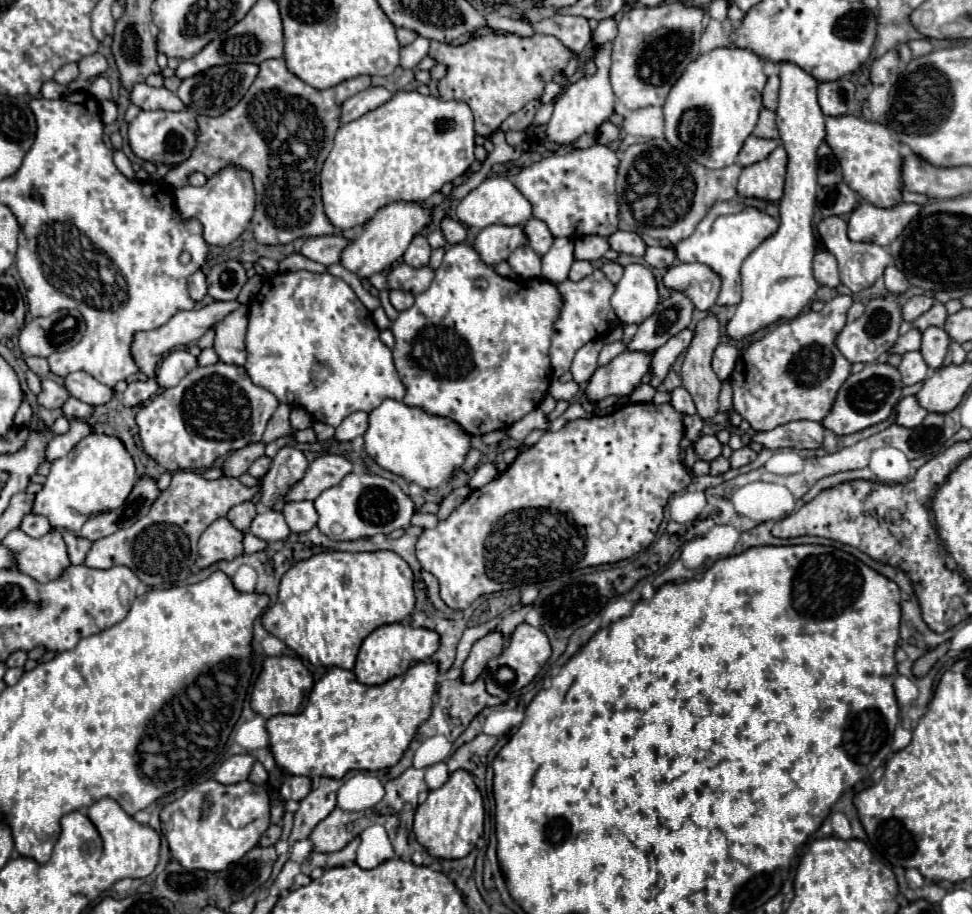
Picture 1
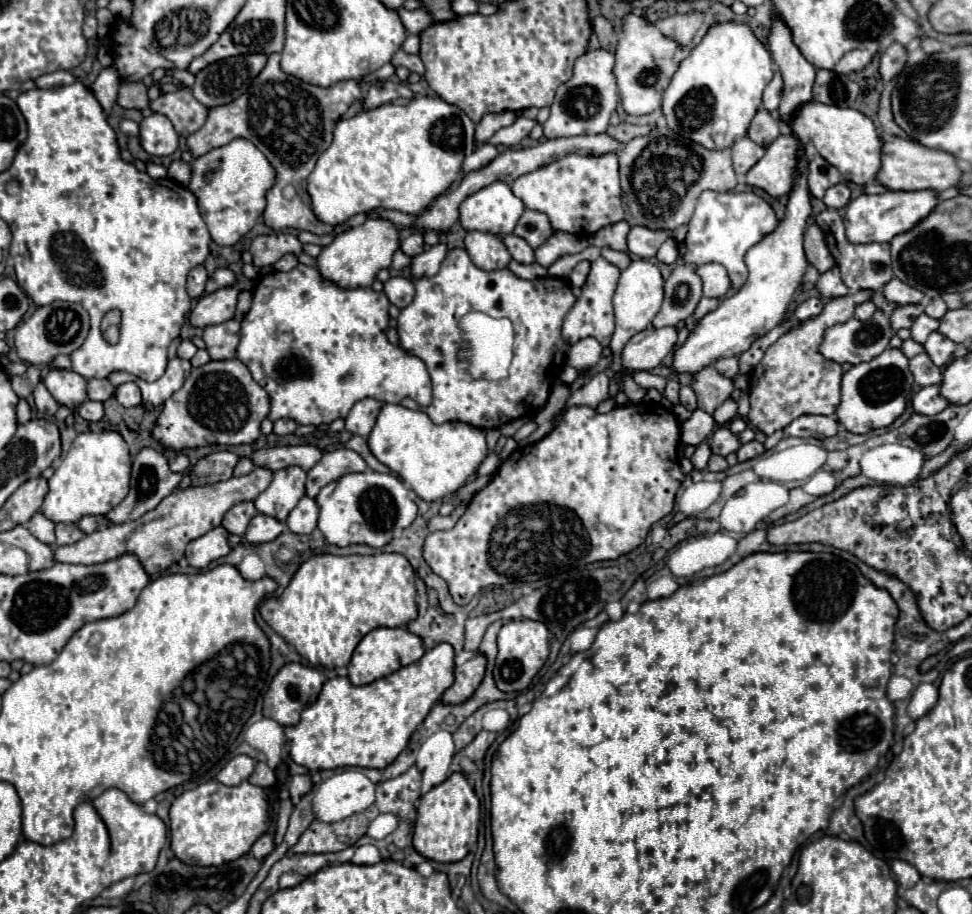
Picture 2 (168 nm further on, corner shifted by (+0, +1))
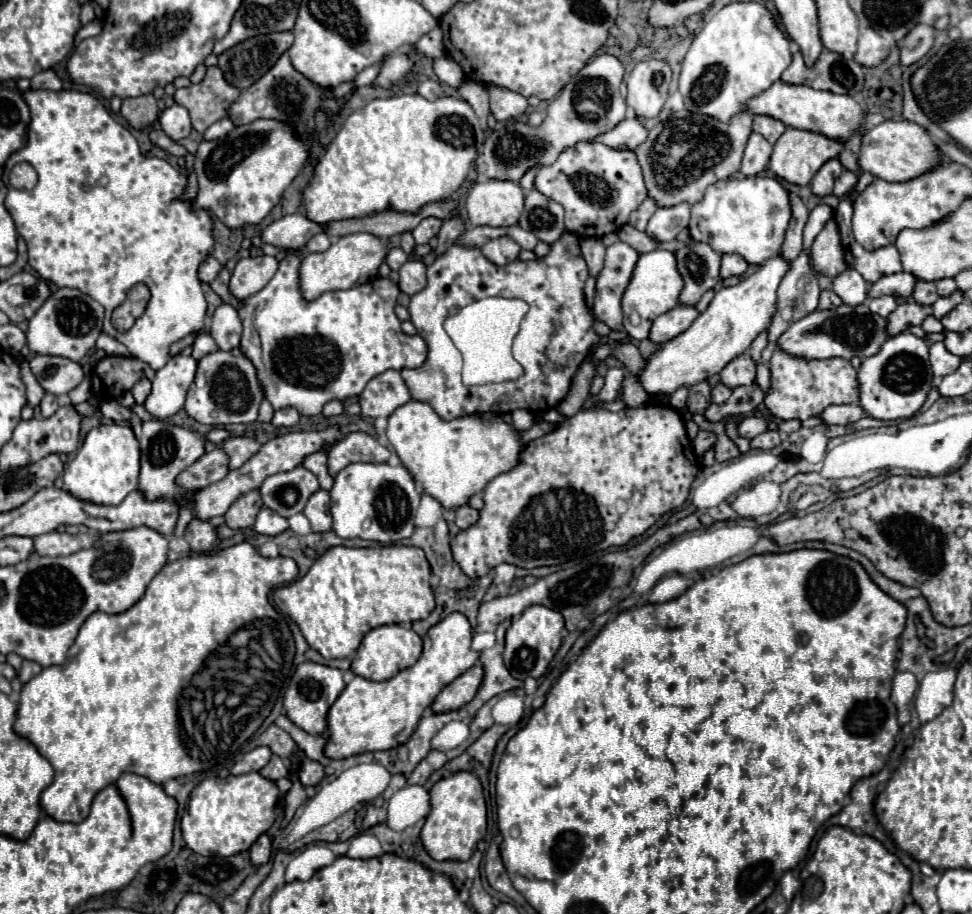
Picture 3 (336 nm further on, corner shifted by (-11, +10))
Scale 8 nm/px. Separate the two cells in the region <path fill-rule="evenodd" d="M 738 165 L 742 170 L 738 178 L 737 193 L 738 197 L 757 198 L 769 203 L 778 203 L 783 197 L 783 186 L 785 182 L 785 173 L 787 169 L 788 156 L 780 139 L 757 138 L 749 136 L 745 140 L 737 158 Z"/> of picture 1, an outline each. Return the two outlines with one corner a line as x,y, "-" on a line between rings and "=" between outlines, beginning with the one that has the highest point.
752,135
747,137
745,144
743,144
741,151
739,151
738,165
741,165
741,167
750,166
755,164
755,162
765,160
779,146
779,143
780,139
757,138
757,136
=
779,143
765,160
742,167
736,188
738,197
778,203
783,197
787,163
787,152

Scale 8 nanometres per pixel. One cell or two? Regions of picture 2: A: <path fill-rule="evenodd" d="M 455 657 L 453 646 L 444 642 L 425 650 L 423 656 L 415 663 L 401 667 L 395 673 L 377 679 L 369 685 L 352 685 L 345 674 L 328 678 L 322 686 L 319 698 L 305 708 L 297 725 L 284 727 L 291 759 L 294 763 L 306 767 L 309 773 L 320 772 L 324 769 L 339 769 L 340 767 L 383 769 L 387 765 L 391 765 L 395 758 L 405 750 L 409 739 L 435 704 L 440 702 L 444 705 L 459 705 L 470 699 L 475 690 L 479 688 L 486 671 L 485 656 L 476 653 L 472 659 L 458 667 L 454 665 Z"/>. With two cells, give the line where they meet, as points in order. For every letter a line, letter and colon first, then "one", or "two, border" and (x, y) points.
A: two, border (455, 666), (453, 670), (454, 680), (440, 695), (440, 701)

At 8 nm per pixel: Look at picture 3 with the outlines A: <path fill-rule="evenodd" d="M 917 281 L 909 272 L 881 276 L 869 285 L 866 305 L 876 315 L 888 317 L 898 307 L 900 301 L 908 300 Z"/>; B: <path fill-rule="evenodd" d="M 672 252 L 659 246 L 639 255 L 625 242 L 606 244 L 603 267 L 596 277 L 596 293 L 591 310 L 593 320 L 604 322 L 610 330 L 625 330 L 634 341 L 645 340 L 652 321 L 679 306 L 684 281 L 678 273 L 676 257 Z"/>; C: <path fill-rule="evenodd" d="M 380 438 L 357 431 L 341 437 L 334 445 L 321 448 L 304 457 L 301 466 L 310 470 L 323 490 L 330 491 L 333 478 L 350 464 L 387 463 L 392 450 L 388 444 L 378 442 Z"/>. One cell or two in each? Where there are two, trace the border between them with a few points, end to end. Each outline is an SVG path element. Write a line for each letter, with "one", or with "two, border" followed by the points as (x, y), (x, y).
A: two, border (867, 299), (888, 294), (894, 295), (900, 300)
B: two, border (639, 255), (620, 301), (623, 329)
C: two, border (329, 446), (326, 467), (328, 474), (332, 478)

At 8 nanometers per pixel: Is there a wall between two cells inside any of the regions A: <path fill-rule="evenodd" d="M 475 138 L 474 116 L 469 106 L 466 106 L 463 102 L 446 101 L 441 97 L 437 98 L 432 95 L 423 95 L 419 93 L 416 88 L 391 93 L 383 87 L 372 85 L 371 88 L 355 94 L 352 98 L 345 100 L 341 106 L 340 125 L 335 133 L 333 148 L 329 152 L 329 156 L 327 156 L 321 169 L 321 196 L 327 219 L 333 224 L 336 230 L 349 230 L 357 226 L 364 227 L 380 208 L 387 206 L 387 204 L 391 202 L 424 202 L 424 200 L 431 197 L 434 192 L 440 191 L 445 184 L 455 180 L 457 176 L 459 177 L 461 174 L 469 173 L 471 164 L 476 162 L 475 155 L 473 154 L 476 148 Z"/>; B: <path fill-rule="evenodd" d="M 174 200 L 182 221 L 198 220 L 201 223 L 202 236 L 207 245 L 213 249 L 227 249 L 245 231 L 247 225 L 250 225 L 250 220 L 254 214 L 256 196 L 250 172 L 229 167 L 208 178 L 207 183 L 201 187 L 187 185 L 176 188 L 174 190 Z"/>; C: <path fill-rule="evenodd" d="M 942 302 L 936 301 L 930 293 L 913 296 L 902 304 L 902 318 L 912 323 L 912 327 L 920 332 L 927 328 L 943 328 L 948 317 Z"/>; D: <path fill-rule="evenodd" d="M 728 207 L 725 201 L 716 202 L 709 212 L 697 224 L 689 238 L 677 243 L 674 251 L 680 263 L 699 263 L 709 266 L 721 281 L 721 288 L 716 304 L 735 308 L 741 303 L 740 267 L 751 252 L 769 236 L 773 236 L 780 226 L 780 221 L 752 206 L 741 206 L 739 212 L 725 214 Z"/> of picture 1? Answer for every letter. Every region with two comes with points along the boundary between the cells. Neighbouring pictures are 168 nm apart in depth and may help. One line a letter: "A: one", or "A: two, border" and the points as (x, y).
A: two, border (392, 93), (387, 101), (366, 111), (359, 117), (340, 125)
B: one
C: two, border (936, 301), (929, 309), (911, 322)
D: one

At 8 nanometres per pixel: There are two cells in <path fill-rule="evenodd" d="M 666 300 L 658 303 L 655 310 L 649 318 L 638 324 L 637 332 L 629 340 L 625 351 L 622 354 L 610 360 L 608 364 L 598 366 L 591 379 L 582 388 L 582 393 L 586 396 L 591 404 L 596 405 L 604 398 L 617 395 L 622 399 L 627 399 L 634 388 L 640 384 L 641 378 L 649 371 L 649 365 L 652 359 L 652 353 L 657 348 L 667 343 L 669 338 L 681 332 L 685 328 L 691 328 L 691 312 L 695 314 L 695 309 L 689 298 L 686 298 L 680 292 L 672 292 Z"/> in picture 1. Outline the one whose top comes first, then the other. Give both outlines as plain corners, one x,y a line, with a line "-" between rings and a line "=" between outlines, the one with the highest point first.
672,292
670,295
658,303
649,318
638,324
639,328
626,345
626,350
655,353
669,338
685,328
691,328
691,312
695,314
692,302
680,292
=
625,349
608,364
595,369
591,379
583,386
582,393
594,405
613,395
627,399
649,371
651,359
652,354

